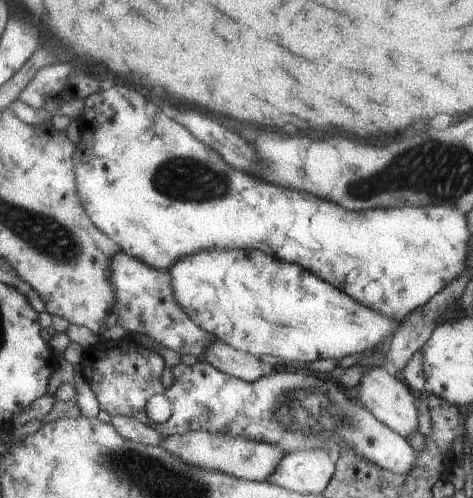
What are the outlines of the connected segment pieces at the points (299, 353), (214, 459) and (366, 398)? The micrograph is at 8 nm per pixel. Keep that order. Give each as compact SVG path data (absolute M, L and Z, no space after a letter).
M204 250L186 258L178 258L168 272L173 278L173 294L177 302L194 323L228 346L258 357L270 354L282 358L286 363L307 366L321 358L342 359L356 352L367 354L374 350L378 342L392 336L401 324L397 318L380 314L350 298L345 291L318 278L313 271L259 250Z
M189 431L182 435L166 436L158 444L164 450L170 451L176 458L180 458L187 466L196 466L204 470L222 472L230 476L249 481L264 482L266 478L272 476L285 458L284 450L274 444L230 436L229 434L212 434L206 431Z
M383 367L366 368L359 384L348 390L350 394L354 394L354 397L358 397L359 402L364 404L382 424L389 426L402 438L408 440L413 434L420 432L418 430L418 408L416 408L414 396L398 378L390 376Z

